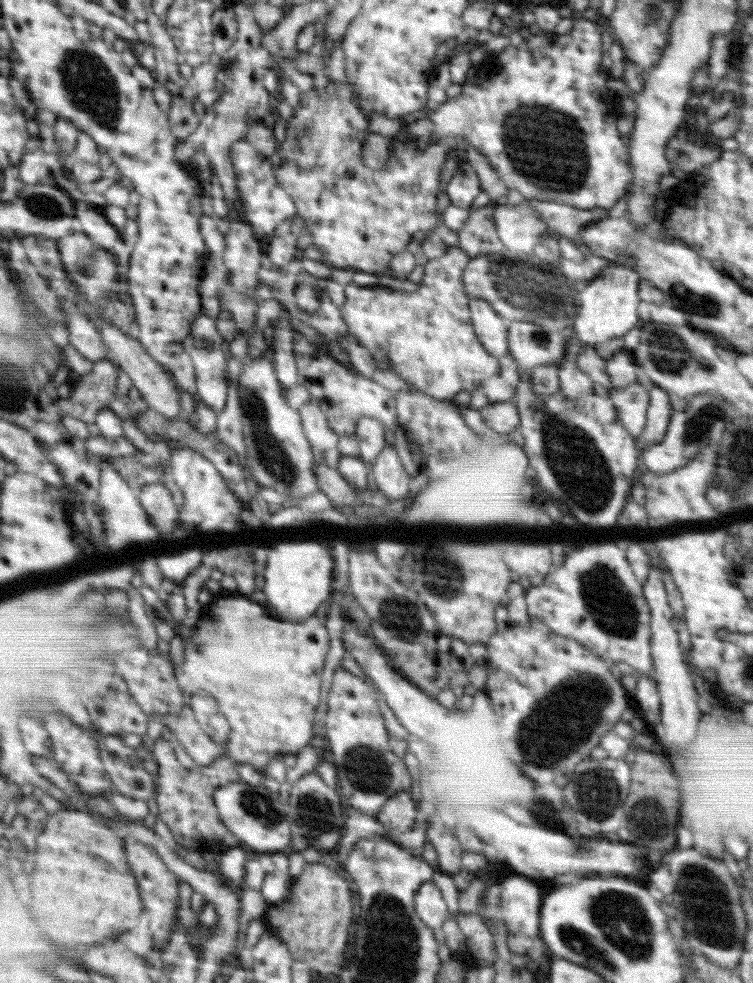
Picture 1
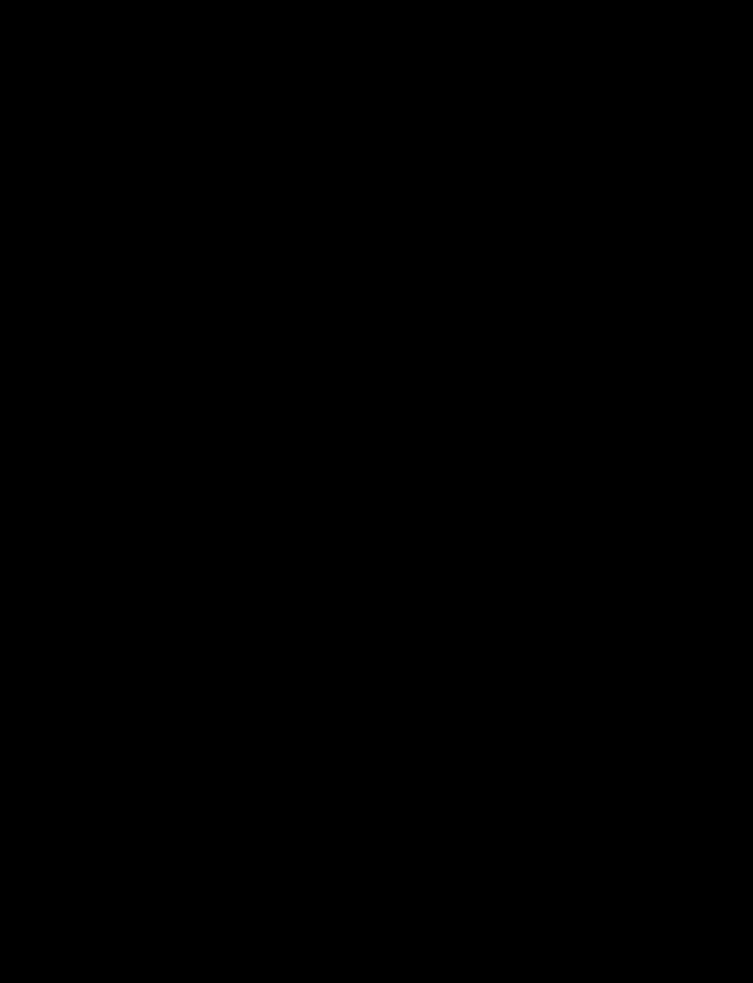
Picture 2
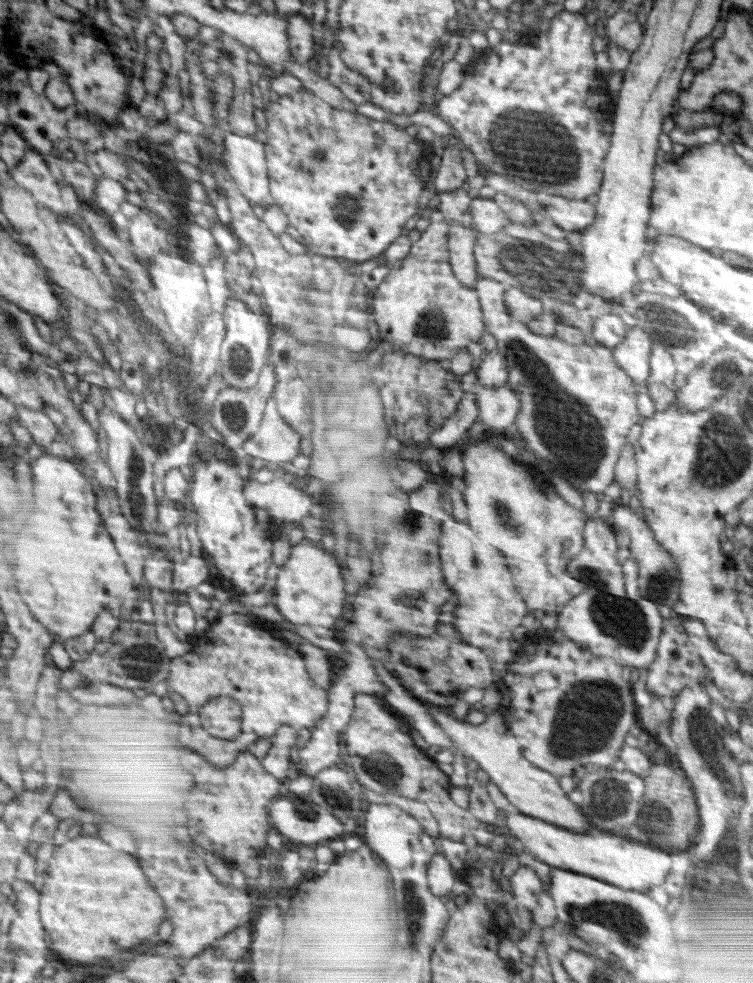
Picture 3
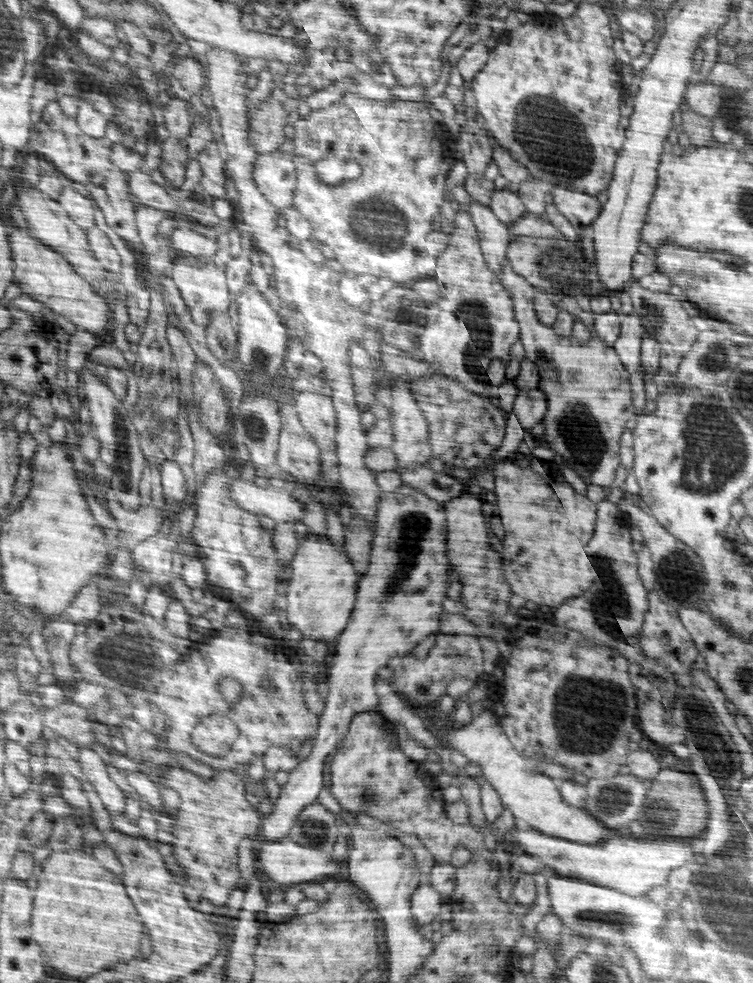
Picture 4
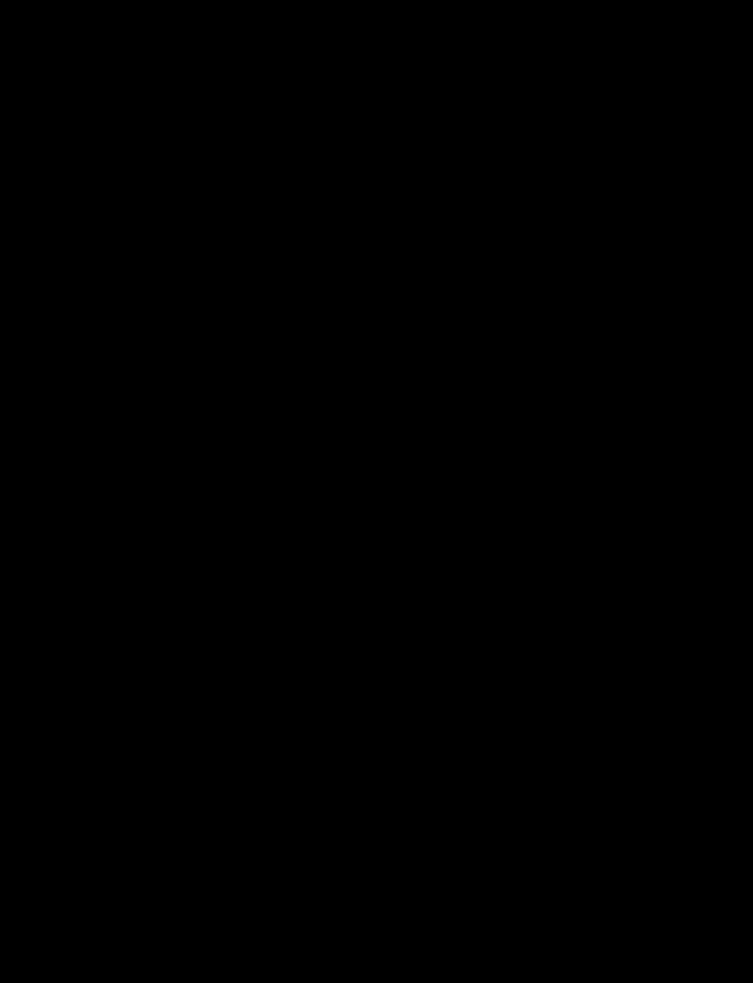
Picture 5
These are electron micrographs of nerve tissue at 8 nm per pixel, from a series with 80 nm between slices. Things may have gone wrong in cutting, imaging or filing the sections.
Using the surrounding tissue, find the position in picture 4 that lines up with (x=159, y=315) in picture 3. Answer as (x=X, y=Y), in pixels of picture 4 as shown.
(x=182, y=322)

